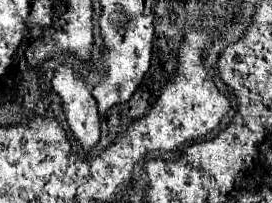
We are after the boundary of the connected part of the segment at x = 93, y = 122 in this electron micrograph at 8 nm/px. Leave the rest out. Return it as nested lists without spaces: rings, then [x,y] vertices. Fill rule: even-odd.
[[[59,66],[53,78],[53,90],[59,94],[65,118],[73,130],[75,140],[91,150],[99,142],[101,122],[97,112],[97,102],[91,92],[85,88],[83,80],[69,66]]]

